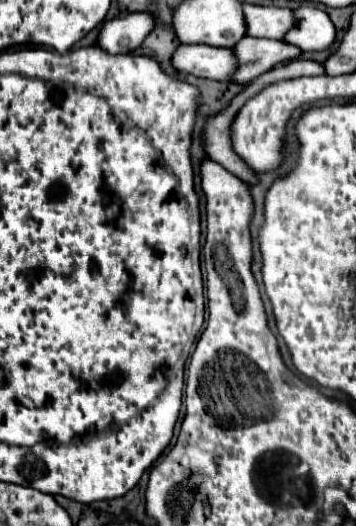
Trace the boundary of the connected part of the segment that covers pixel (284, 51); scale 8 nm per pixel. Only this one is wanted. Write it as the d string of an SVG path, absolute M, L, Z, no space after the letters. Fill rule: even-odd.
M246 36L238 46L234 46L240 68L236 72L236 82L246 84L258 78L260 74L268 72L270 68L294 60L302 54L298 46L292 46L284 40L272 40L272 38L252 38Z

